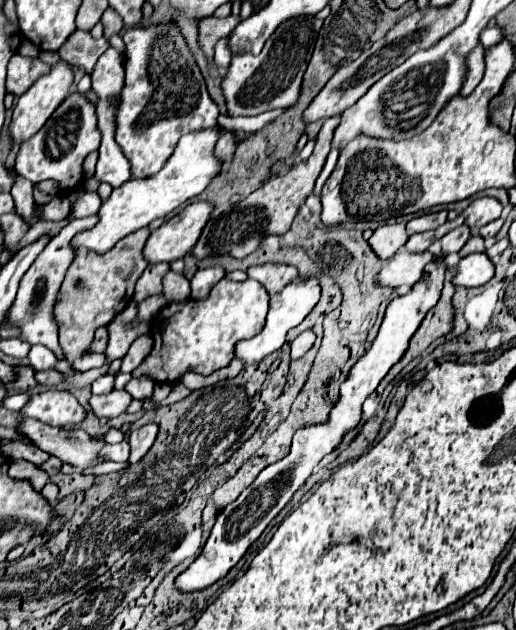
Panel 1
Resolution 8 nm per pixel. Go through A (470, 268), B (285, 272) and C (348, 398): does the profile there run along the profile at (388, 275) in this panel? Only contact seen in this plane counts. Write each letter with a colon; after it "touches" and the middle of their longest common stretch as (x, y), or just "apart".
A: apart
B: apart
C: touches (424, 273)

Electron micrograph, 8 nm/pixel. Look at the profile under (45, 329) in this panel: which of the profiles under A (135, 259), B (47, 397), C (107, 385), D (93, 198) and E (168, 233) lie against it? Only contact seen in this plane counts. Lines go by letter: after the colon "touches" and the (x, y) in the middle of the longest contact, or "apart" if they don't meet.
A: touches (55, 305)
B: apart
C: apart
D: touches (85, 216)
E: apart

